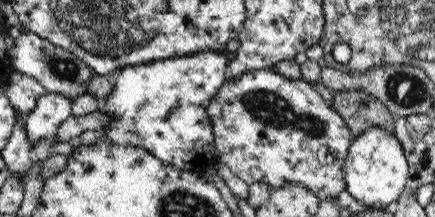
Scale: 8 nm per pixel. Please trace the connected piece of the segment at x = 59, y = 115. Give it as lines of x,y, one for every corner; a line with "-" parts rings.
45,93
37,101
36,107
24,117
24,130
30,147
38,142
56,136
59,125
71,115
74,99
60,94

